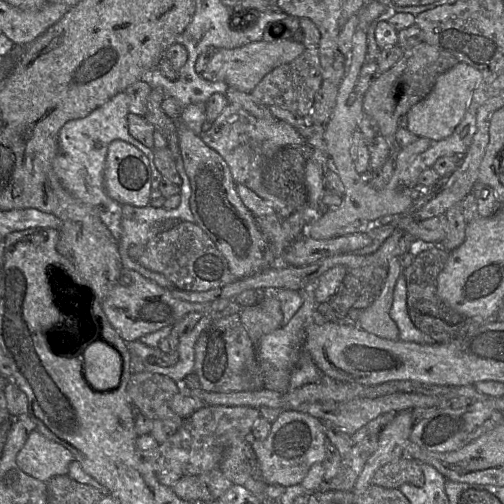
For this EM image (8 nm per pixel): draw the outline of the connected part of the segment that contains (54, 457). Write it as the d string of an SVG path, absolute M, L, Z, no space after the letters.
M37 430L30 432L16 457L24 473L45 483L54 476L67 474L73 460L74 456L67 448Z

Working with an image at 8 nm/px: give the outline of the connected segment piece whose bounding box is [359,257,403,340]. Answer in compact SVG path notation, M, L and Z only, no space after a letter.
M393 257L389 261L386 281L380 295L369 307L360 312L359 326L366 332L388 340L399 339L399 330L390 316L390 309L395 285L402 270L398 257Z

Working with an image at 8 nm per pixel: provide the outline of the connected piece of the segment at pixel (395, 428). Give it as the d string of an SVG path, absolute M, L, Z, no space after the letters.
M412 410L396 413L393 420L379 434L377 448L365 463L352 491L365 492L372 485L372 478L380 467L403 456L414 425Z

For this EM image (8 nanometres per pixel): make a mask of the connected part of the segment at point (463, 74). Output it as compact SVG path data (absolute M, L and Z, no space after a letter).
M461 62L439 75L431 92L406 114L407 130L419 138L428 138L433 142L450 136L465 116L473 92L481 80L482 72L479 69Z

